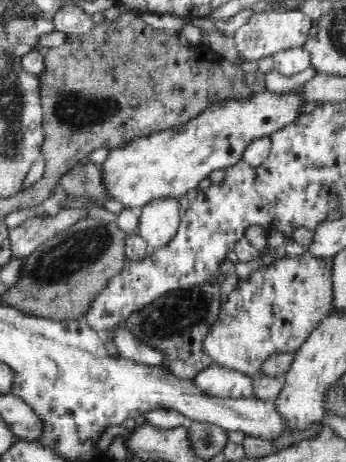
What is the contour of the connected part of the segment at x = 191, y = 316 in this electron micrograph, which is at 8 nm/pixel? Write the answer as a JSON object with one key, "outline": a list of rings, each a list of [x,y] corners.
{"outline":[[[213,275],[209,281],[184,288],[184,291],[168,291],[156,301],[132,312],[125,320],[124,325],[137,340],[160,351],[161,361],[157,364],[160,369],[180,379],[192,380],[198,371],[213,365],[201,343],[208,333],[208,327],[214,323],[216,313],[220,311],[221,282],[222,279]]]}

